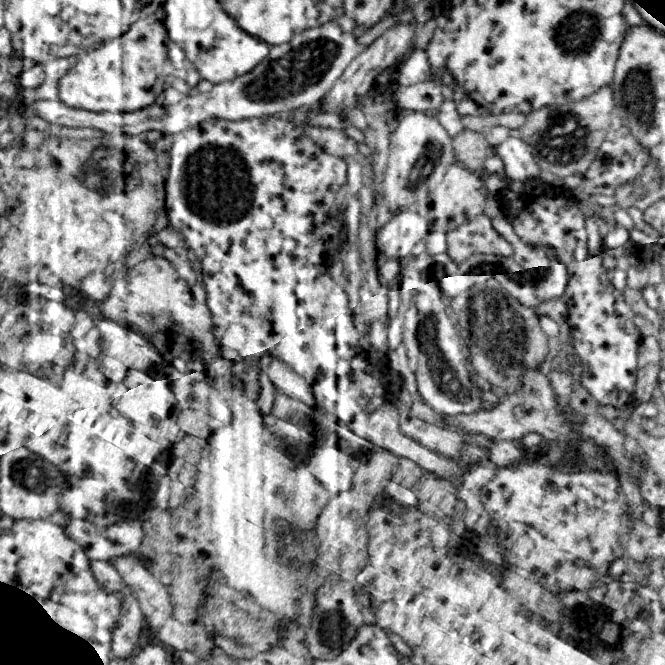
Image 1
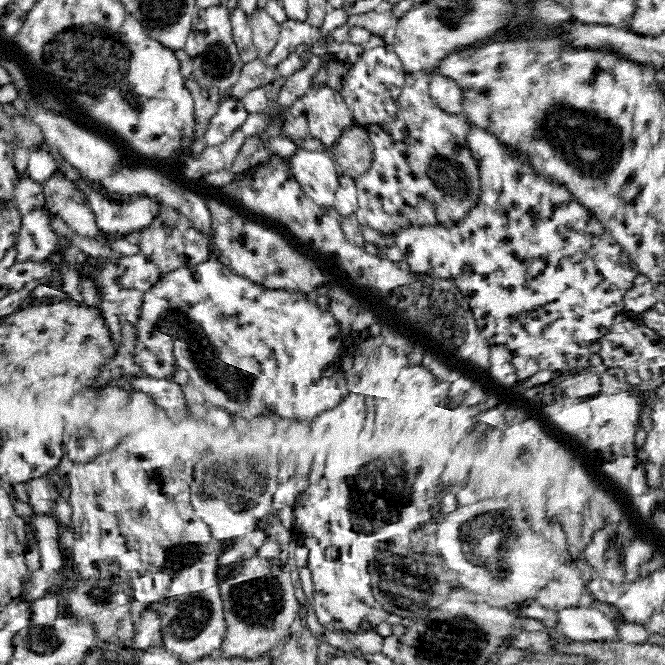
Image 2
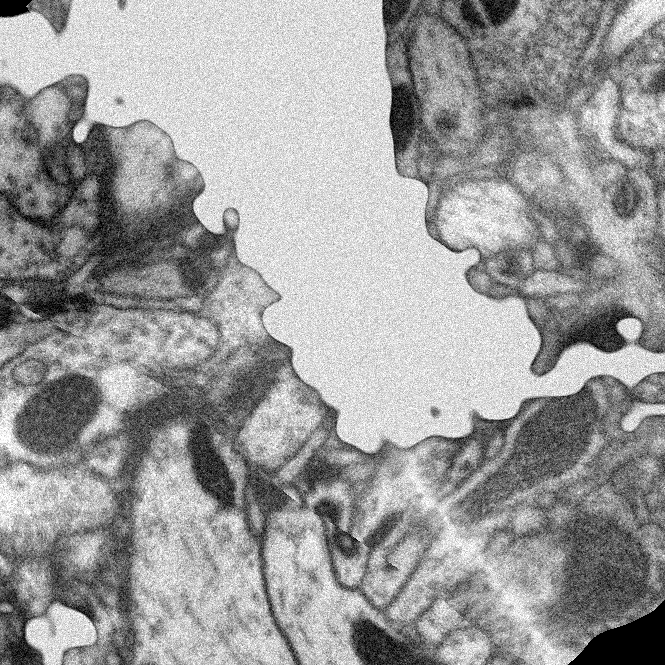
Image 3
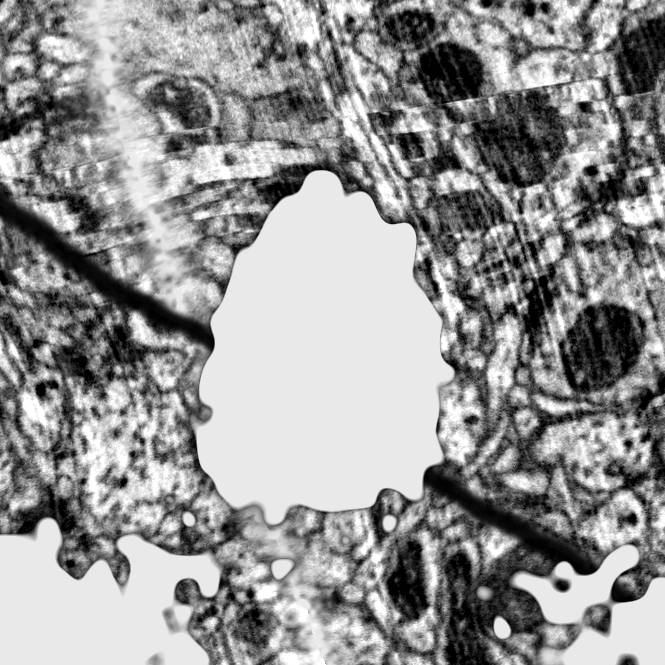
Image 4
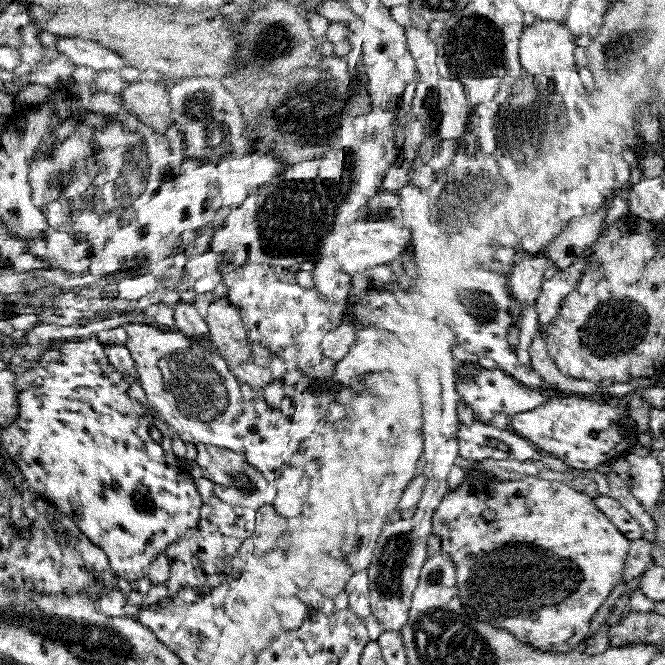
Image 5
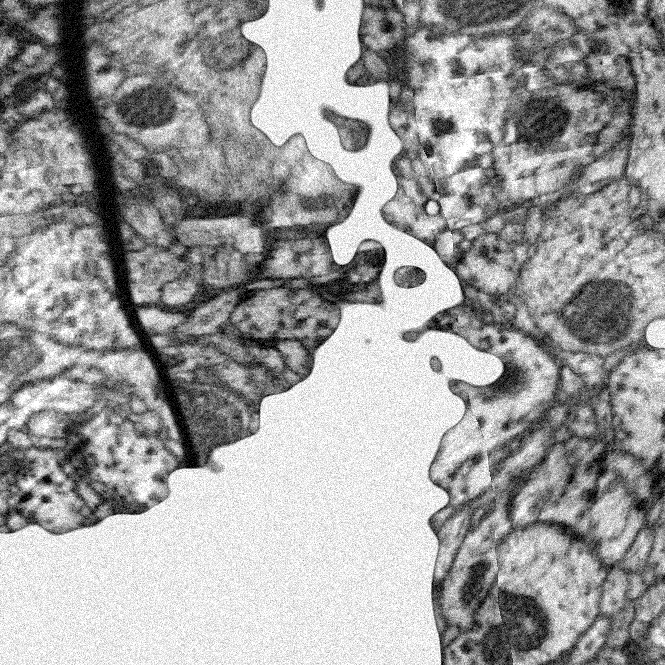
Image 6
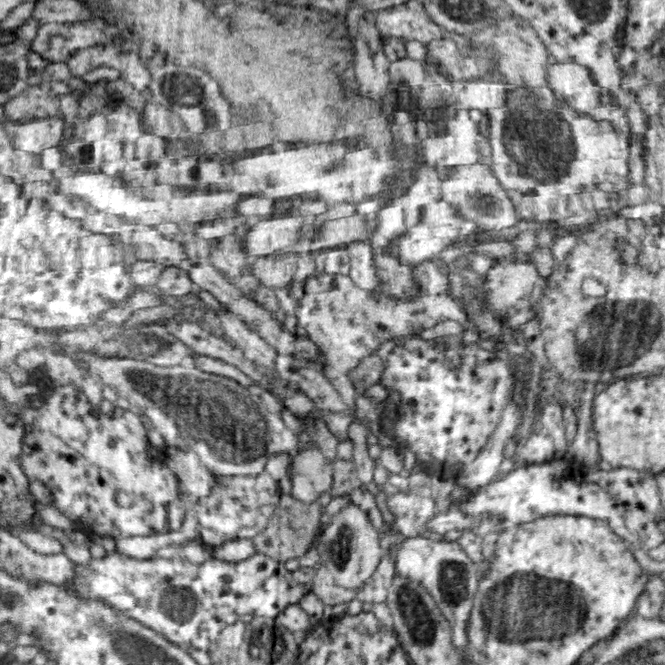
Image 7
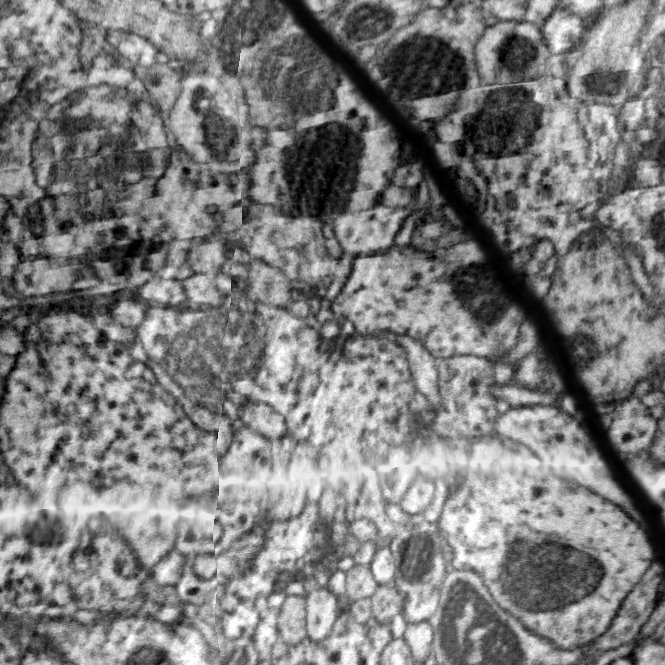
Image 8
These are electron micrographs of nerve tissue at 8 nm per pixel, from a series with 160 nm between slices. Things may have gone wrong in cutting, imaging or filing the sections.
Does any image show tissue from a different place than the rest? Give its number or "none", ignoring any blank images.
3

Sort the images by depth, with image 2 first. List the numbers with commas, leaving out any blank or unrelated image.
2, 8, 5, 4, 7, 6, 1

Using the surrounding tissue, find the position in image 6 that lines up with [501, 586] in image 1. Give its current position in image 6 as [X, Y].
[95, 226]

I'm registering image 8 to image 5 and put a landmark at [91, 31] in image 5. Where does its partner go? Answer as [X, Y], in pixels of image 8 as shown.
[116, 19]

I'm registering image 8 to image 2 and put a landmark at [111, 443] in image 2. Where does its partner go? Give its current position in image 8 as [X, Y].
[555, 223]

